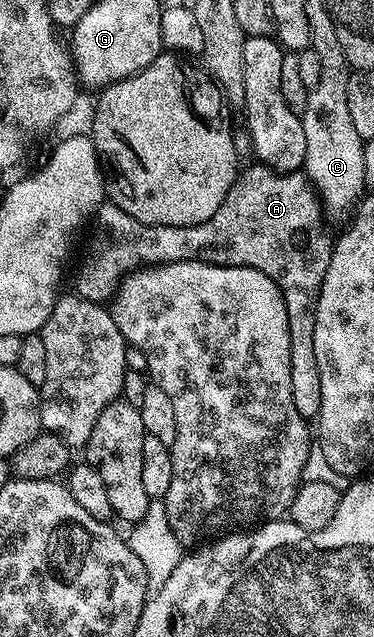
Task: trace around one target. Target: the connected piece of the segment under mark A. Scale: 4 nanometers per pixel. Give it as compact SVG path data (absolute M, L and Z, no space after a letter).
M253 35L245 41L245 93L241 110L247 114L245 127L250 131L255 146L254 158L260 159L264 164L252 162L247 165L252 167L244 166L235 176L225 201L221 201L221 209L217 209L217 213L213 213L209 221L201 221L201 225L145 225L129 217L129 213L121 210L116 203L104 201L93 216L95 228L91 231L91 240L87 243L83 264L75 275L73 291L83 299L103 305L119 294L119 287L125 277L139 271L144 265L157 267L162 263L180 263L186 259L216 263L222 267L250 267L265 273L265 277L273 277L285 297L285 309L289 313L293 405L297 405L297 413L301 413L304 419L315 421L318 420L321 409L321 373L317 373L317 353L313 353L315 301L323 284L325 269L329 269L333 235L327 232L327 223L323 220L325 207L318 191L300 170L305 161L305 129L301 116L293 113L293 109L285 105L285 97L281 97L281 61L284 54L284 48L280 47L271 35Z

